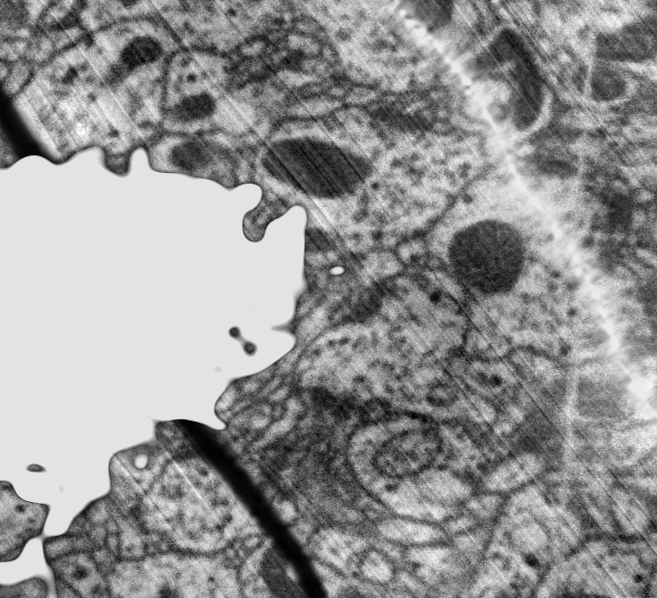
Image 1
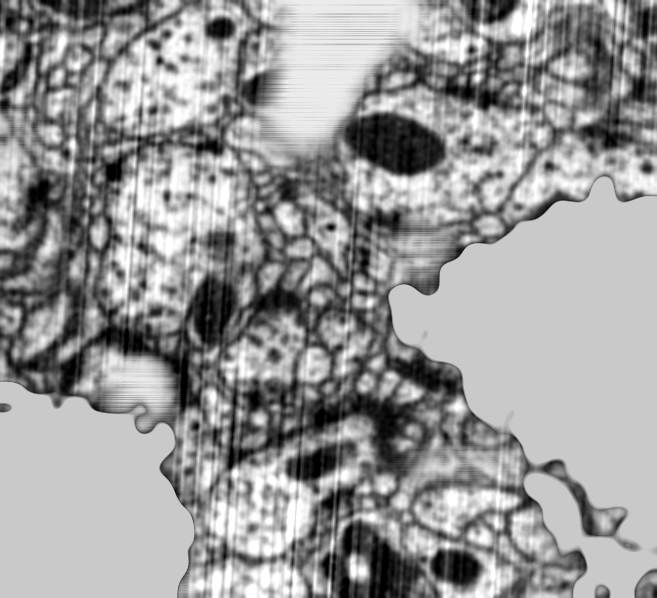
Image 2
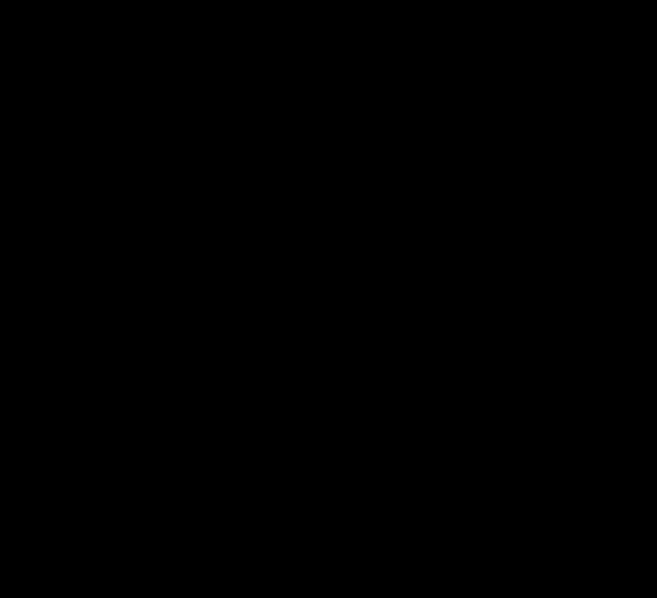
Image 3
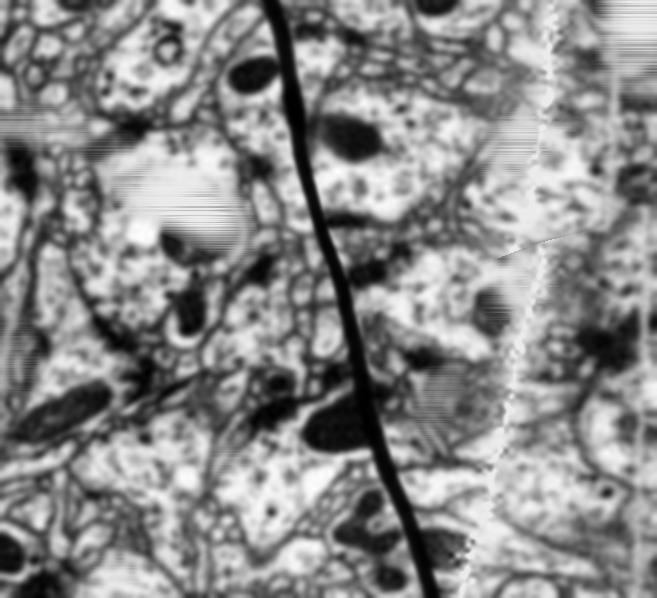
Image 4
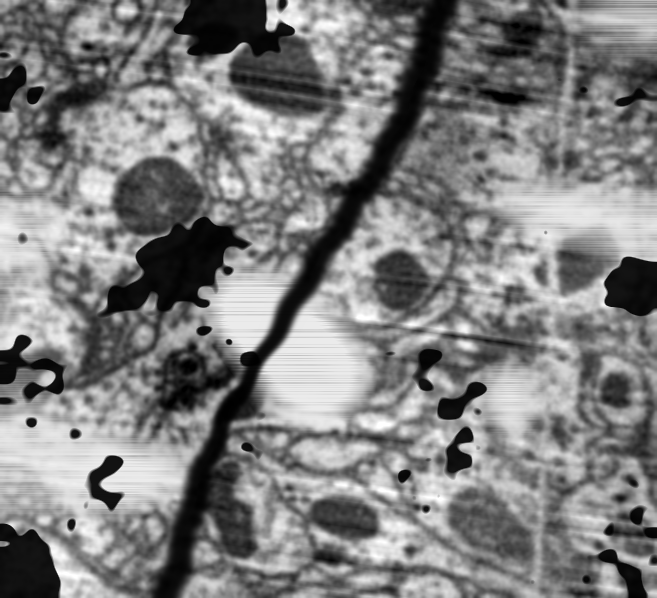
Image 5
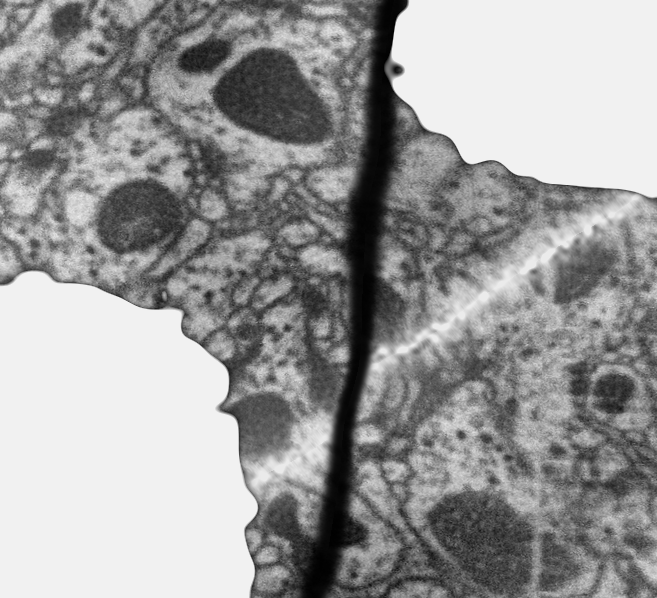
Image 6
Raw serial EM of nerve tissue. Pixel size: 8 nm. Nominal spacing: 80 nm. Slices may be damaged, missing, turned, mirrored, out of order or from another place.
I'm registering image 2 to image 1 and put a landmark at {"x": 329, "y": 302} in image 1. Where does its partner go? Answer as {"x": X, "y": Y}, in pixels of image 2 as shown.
{"x": 411, "y": 274}

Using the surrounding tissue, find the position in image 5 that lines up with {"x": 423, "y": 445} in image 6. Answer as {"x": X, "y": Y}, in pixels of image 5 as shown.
{"x": 426, "y": 435}

